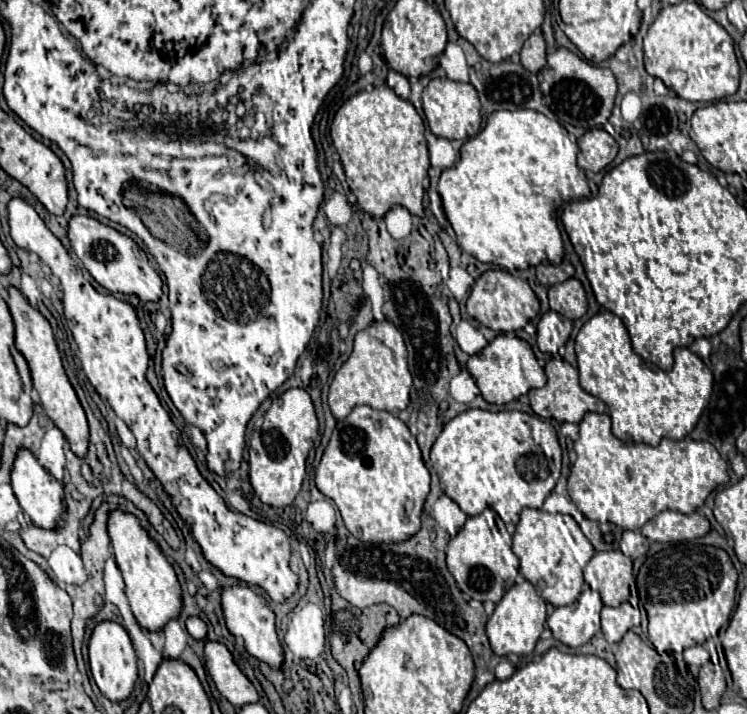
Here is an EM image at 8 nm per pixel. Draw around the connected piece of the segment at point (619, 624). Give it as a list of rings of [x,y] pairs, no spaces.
[[[624,602],[616,608],[604,606],[601,610],[600,619],[606,640],[608,642],[620,642],[628,630],[640,626],[641,614],[638,608]]]

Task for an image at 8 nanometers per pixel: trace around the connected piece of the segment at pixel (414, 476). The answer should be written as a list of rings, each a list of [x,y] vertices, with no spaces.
[[[362,404],[354,406],[354,410],[344,420],[338,420],[324,456],[316,468],[316,486],[324,496],[336,502],[346,528],[358,540],[402,542],[420,530],[420,512],[430,492],[430,472],[424,466],[420,448],[408,426],[392,412],[374,410]]]

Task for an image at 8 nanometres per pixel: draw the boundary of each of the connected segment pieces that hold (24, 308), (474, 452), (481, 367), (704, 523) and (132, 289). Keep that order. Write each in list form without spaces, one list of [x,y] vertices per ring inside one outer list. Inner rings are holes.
[[[10,288],[8,290],[8,306],[16,324],[16,348],[24,354],[24,358],[28,360],[30,372],[32,372],[32,380],[34,380],[34,388],[38,392],[40,404],[46,410],[46,416],[54,422],[54,426],[64,434],[64,438],[70,444],[70,450],[78,456],[84,458],[86,450],[88,450],[88,422],[84,416],[84,410],[78,402],[78,396],[72,388],[72,384],[68,382],[68,376],[64,372],[58,348],[56,348],[56,340],[52,334],[52,328],[48,324],[48,320],[30,306],[30,302],[22,296],[20,290]]]
[[[466,410],[442,428],[442,434],[436,438],[430,450],[430,462],[440,476],[444,494],[450,496],[468,516],[476,516],[488,506],[496,510],[506,524],[516,524],[520,518],[520,510],[524,506],[542,508],[544,498],[552,492],[560,476],[562,448],[558,444],[554,426],[538,416],[518,410]]]
[[[498,334],[484,350],[474,354],[474,358],[468,358],[468,372],[476,380],[484,400],[490,404],[508,404],[518,400],[530,388],[542,388],[546,384],[544,368],[538,364],[530,344],[510,334]]]
[[[664,510],[654,516],[650,522],[642,526],[642,534],[654,542],[684,542],[704,536],[710,530],[710,522],[706,516],[680,514],[672,510]]]
[[[72,216],[68,222],[68,238],[72,250],[82,260],[92,278],[112,294],[134,294],[142,302],[158,302],[162,296],[162,280],[150,266],[146,252],[140,250],[132,238],[90,216]]]

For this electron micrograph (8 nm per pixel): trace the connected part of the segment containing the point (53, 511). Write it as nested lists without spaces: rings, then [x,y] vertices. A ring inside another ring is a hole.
[[[20,450],[18,452],[18,458],[14,462],[14,468],[12,468],[12,488],[14,488],[14,494],[24,510],[24,514],[32,520],[34,526],[38,528],[46,528],[46,530],[56,530],[62,526],[64,518],[62,512],[66,512],[66,504],[64,504],[64,488],[62,484],[50,474],[46,472],[38,460],[28,452],[28,450]]]

